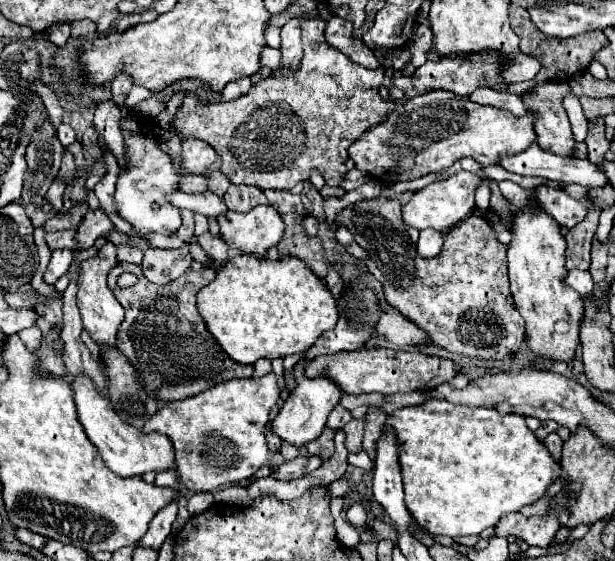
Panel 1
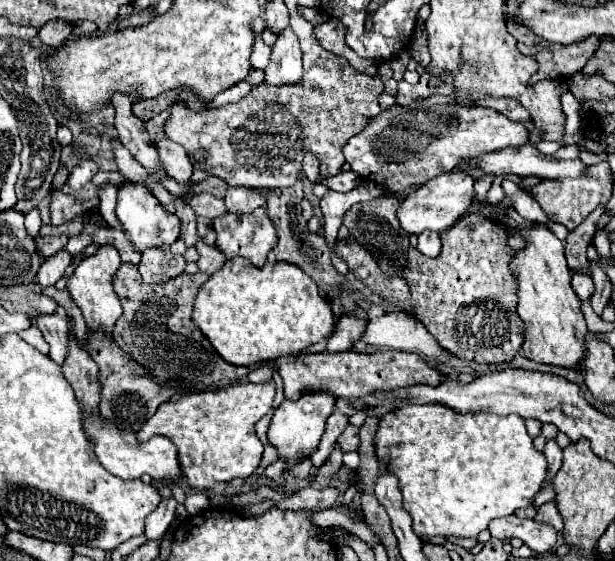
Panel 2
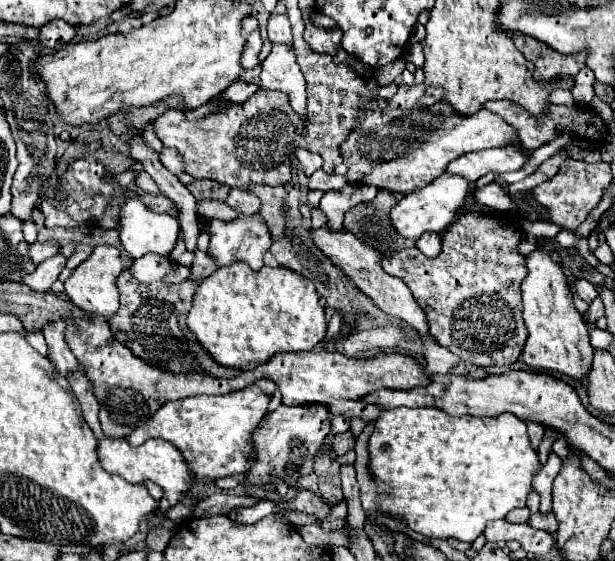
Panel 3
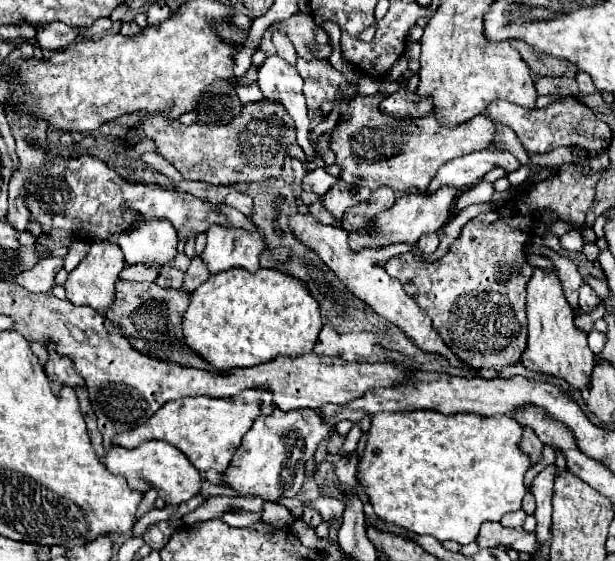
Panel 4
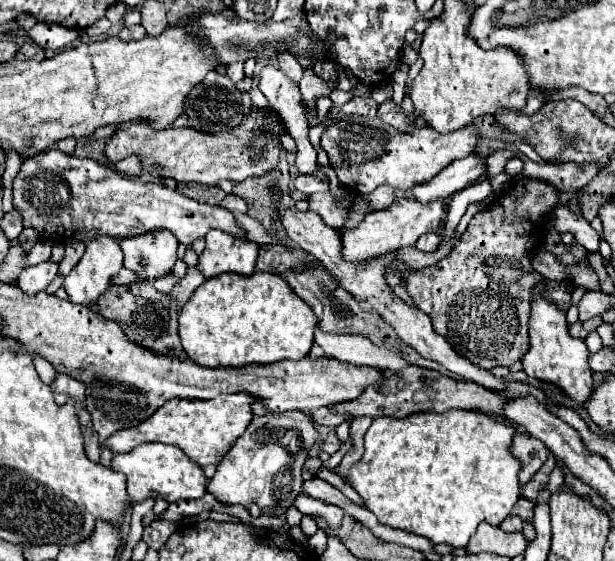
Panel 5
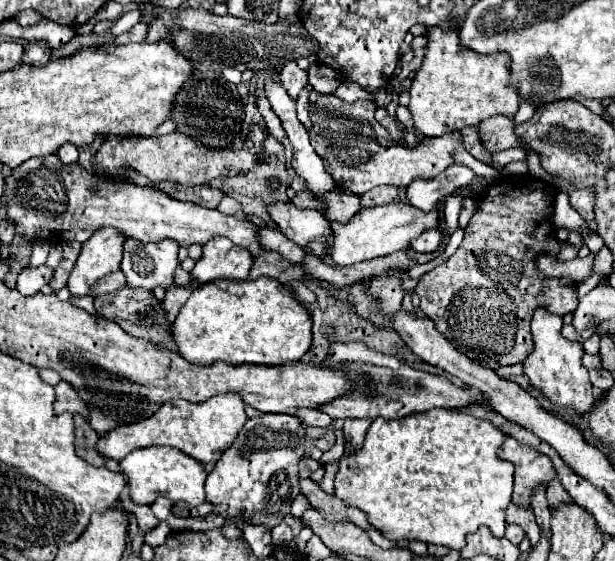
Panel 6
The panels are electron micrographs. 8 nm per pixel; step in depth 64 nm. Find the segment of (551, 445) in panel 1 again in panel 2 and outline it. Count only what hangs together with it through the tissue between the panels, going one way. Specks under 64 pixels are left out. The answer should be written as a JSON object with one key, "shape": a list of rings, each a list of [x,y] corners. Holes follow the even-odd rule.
{"shape":[[[550,440],[550,442],[546,444],[544,456],[546,456],[546,460],[548,460],[548,480],[544,480],[544,484],[550,484],[552,478],[556,476],[556,472],[558,472],[560,466],[562,466],[562,450],[558,448],[556,440]]]}

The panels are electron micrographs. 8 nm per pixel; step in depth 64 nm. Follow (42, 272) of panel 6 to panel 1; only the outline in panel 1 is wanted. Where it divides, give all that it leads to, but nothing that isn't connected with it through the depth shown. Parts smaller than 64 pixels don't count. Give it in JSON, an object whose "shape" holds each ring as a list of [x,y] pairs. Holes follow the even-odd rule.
{"shape":[[[68,248],[54,250],[52,258],[48,262],[48,268],[44,272],[44,282],[52,286],[60,276],[64,276],[68,272],[68,268],[70,268],[70,260],[72,260],[72,252]]]}

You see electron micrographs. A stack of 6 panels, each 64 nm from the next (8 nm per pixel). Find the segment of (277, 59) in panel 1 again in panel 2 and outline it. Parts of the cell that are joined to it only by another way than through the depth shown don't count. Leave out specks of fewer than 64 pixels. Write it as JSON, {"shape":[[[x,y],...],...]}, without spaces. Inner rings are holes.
{"shape":[[[258,36],[252,46],[252,68],[264,68],[270,62],[270,48]]]}

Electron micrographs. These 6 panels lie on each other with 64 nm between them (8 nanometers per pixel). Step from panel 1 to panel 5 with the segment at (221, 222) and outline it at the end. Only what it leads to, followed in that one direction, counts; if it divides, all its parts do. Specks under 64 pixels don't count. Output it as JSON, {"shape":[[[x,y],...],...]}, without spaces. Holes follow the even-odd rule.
{"shape":[[[212,230],[206,236],[206,248],[198,258],[198,270],[204,278],[214,278],[226,272],[250,276],[256,266],[260,246],[250,240],[228,236],[226,232]]]}

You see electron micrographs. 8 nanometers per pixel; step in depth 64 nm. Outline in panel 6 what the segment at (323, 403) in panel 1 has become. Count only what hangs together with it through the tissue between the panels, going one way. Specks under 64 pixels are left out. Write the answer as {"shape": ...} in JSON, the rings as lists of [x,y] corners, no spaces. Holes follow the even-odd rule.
{"shape":[[[262,414],[258,418],[250,418],[238,432],[234,444],[222,452],[222,458],[208,474],[206,502],[214,504],[214,512],[222,518],[240,518],[244,524],[264,526],[266,530],[272,530],[284,520],[284,516],[290,514],[290,504],[300,494],[298,462],[304,456],[304,442],[306,442],[304,426],[300,424],[298,418],[290,414]]]}

